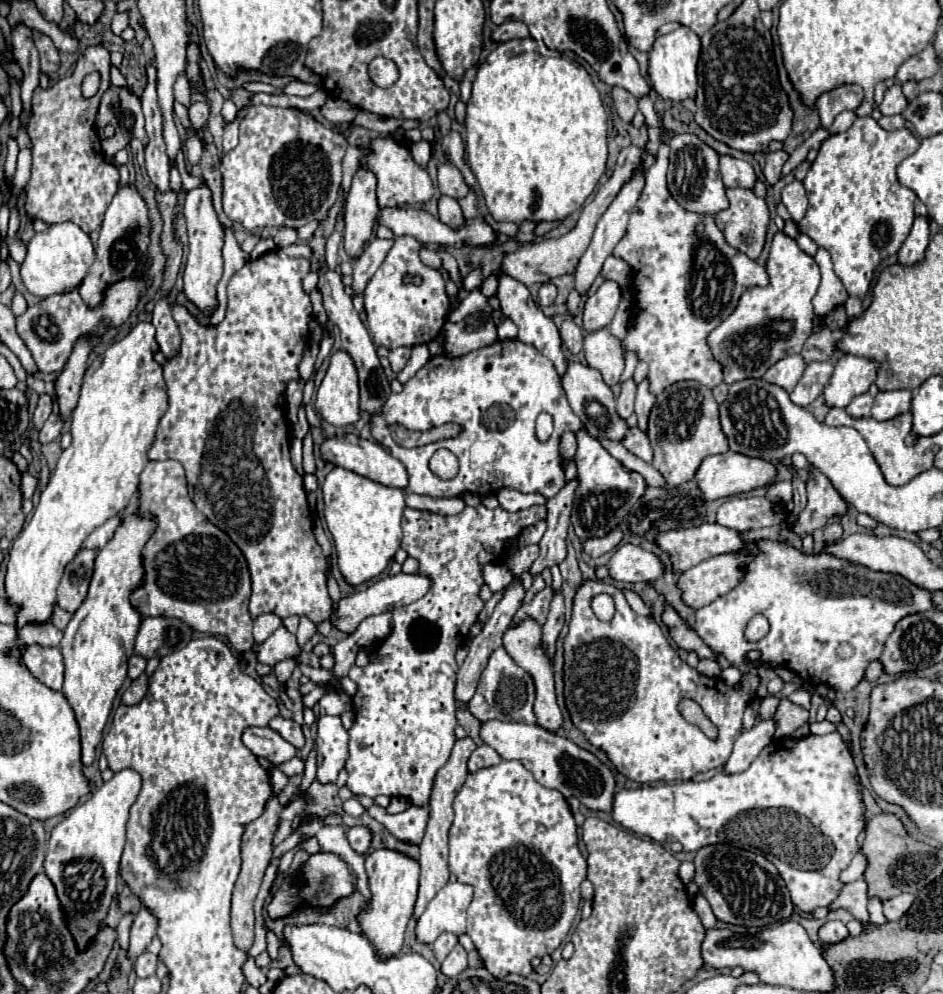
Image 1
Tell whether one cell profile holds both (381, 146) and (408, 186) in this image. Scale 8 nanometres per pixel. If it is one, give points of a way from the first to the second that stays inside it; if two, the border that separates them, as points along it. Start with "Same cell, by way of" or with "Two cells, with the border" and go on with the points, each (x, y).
Same cell, by way of (398, 163)

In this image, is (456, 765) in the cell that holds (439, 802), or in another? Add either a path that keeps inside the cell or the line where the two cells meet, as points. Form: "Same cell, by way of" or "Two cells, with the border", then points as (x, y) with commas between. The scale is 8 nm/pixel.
Same cell, by way of (441, 807), (450, 788)

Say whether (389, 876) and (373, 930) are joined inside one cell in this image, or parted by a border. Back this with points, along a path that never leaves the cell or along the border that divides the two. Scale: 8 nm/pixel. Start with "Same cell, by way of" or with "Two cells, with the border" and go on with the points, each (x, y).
Same cell, by way of (383, 903)

